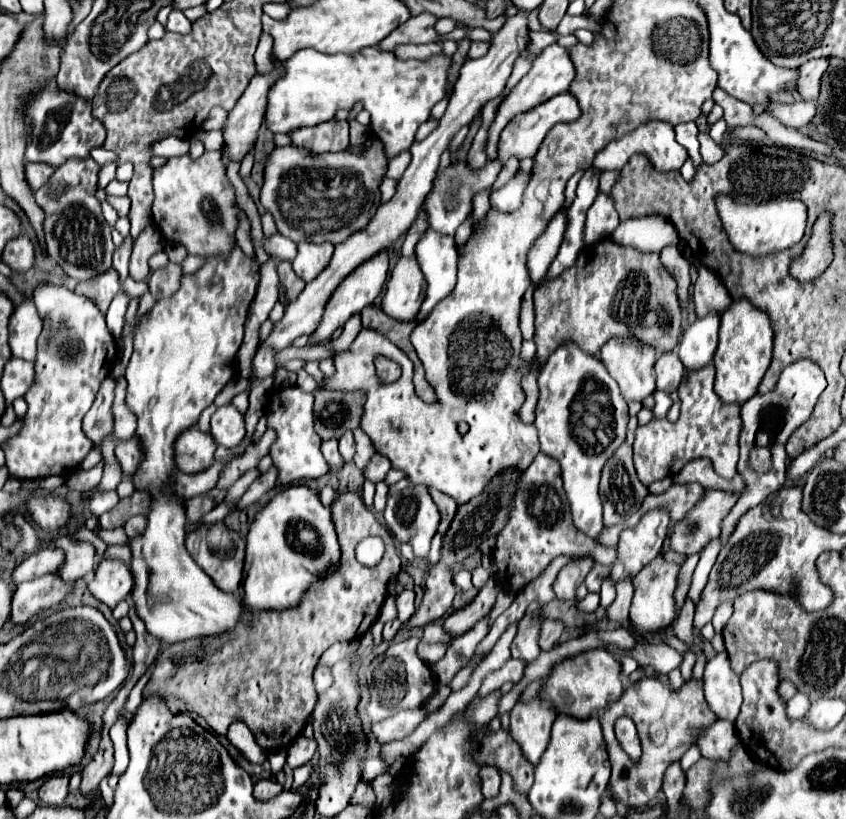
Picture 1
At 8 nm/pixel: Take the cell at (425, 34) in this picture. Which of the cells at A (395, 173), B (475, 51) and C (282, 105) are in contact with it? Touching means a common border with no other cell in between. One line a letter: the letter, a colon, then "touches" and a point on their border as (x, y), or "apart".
A: apart
B: apart
C: touches (384, 49)

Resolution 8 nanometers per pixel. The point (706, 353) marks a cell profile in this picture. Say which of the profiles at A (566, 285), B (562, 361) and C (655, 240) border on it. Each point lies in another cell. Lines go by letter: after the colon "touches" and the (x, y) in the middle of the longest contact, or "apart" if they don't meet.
A: touches (677, 349)
B: apart
C: apart

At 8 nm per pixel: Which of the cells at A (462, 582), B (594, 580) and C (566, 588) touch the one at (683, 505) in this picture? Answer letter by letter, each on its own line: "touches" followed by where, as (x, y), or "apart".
A: apart
B: apart
C: apart

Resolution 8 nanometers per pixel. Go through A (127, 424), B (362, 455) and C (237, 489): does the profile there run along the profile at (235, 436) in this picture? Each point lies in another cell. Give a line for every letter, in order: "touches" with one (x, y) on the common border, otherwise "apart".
A: apart
B: apart
C: apart

